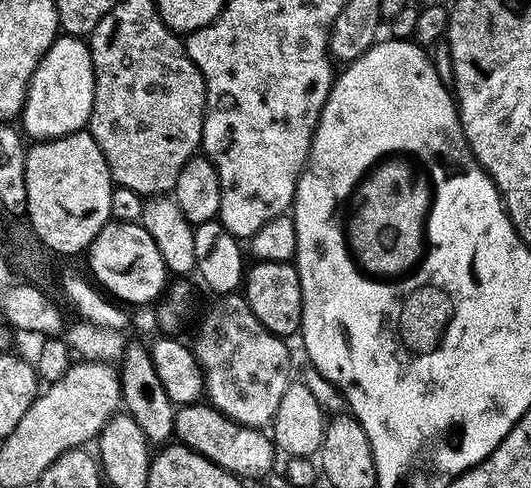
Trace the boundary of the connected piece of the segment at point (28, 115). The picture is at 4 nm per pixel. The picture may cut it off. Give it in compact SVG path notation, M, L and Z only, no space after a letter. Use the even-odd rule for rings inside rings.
M82 37L59 38L50 42L27 93L27 105L21 114L21 129L31 139L54 139L82 133L91 124L95 92L95 68L90 44Z

